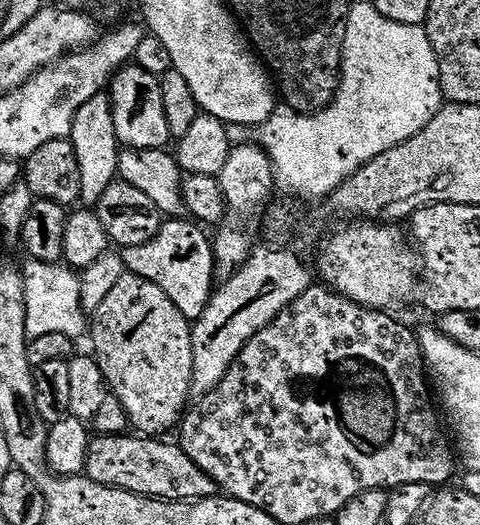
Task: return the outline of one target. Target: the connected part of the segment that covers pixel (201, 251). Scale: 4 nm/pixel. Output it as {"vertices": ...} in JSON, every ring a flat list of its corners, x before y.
{"vertices":[[170,219,161,226,159,234,147,245,123,248,120,256,131,273,151,280,172,299,186,318,197,319,207,308,210,284,216,281,216,258,211,234,197,220]]}

